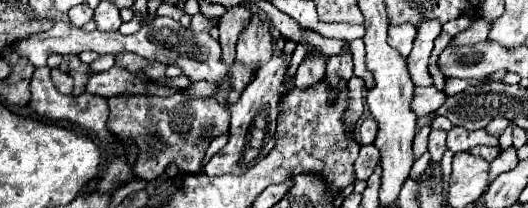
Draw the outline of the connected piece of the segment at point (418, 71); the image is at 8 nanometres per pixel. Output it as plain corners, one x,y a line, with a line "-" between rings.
420,21
416,27
416,41
412,47
412,53
408,55
408,71
416,87
432,85
432,77
428,73
428,59
432,55
434,39
440,35
442,25
440,21

